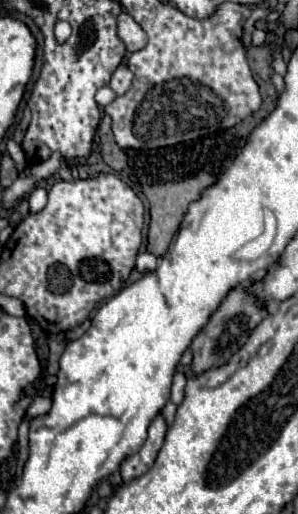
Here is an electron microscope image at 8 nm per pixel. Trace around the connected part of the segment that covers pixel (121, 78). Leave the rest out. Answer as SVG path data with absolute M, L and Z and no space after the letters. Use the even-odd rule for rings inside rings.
M119 65L117 71L111 77L109 87L113 89L113 93L117 97L121 97L121 95L125 95L131 89L131 81L133 81L133 73L127 69L127 65Z

